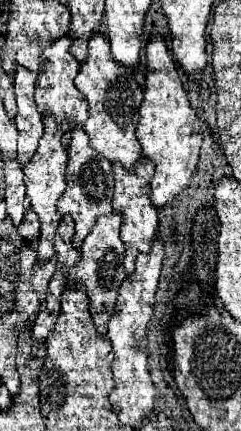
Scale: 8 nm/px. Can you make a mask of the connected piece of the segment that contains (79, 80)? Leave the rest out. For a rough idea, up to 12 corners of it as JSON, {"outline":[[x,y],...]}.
{"outline":[[89,39],[75,87],[89,101],[91,147],[133,167],[143,87]]}

